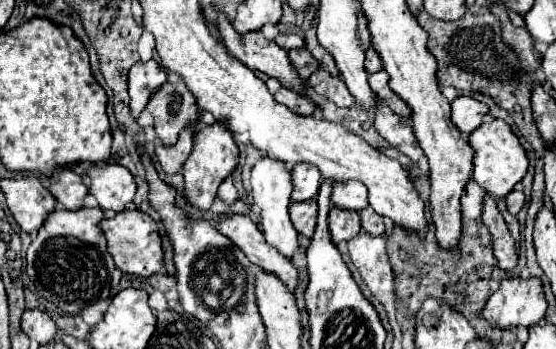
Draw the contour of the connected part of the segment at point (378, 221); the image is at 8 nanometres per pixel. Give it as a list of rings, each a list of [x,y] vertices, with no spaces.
[[[370,207],[362,209],[360,211],[360,217],[362,217],[362,229],[368,233],[368,235],[384,235],[384,221],[378,213],[374,213]]]

